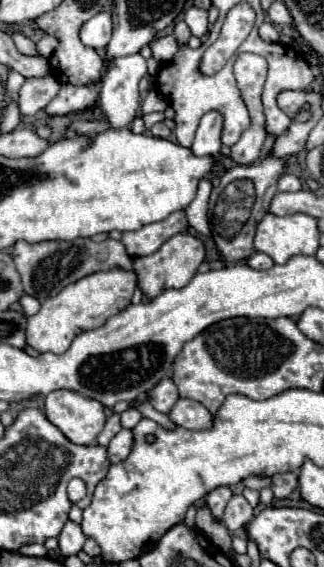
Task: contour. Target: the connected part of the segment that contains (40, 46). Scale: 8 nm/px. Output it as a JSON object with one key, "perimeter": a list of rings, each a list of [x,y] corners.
{"perimeter":[[[44,35],[38,43],[36,43],[36,49],[38,49],[38,55],[40,57],[50,57],[52,53],[54,53],[54,49],[56,49],[56,45],[58,45],[58,41],[56,41],[56,37],[52,37],[52,35]]]}

